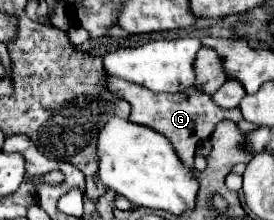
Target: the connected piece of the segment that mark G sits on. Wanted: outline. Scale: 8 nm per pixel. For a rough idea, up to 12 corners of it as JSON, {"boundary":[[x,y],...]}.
{"boundary":[[110,77],[108,91],[132,105],[130,119],[164,133],[194,169],[196,143],[218,121],[240,121],[194,87],[154,93]]}

